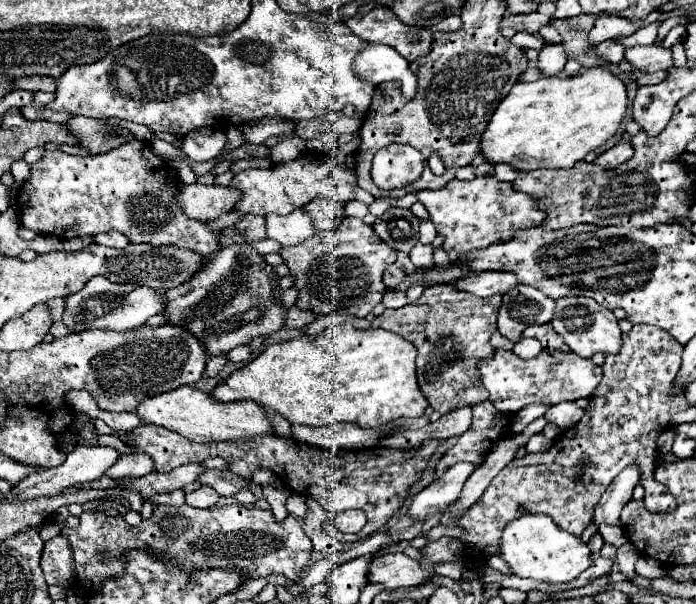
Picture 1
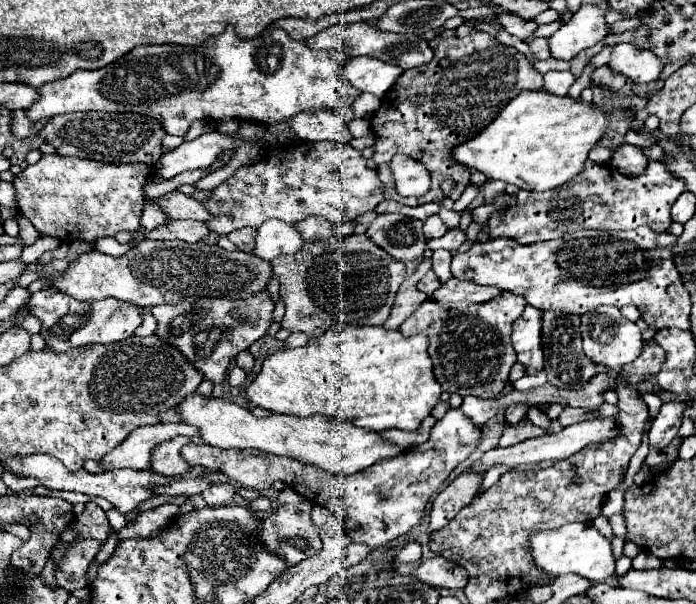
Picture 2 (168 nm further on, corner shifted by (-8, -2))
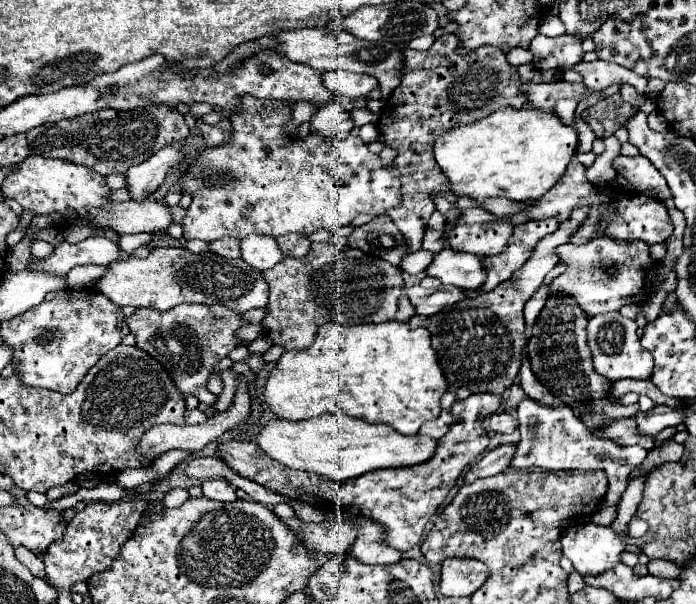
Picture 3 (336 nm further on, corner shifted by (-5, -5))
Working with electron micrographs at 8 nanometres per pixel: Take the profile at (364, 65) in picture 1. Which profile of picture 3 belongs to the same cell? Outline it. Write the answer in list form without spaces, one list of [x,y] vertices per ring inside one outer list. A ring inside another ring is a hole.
[[[325,72],[325,86],[341,96],[357,98],[367,96],[371,90],[379,88],[379,82],[369,74],[353,74],[353,72]]]

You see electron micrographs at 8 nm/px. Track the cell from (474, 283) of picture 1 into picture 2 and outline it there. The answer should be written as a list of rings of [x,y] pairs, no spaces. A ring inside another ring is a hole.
[[[448,279],[440,289],[432,293],[432,301],[448,303],[448,301],[474,301],[474,303],[484,303],[492,297],[496,297],[500,289],[496,287],[480,287],[476,283],[468,281],[458,281],[458,279]]]

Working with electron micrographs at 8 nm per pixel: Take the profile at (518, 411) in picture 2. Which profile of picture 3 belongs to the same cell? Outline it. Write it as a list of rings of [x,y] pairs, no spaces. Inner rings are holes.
[[[507,412],[493,414],[489,418],[489,426],[491,426],[491,430],[495,430],[499,434],[511,434],[511,432],[515,432],[515,416],[507,414]]]

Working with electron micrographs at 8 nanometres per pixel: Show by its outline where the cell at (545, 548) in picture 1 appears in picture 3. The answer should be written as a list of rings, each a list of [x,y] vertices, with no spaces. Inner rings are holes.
[[[591,522],[575,526],[561,536],[561,554],[571,560],[581,576],[597,576],[611,570],[623,550],[623,540],[611,528]]]

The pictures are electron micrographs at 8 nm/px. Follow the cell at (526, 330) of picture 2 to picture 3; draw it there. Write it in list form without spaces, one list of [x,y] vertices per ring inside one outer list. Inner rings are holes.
[[[523,346],[523,352],[521,352],[521,368],[519,368],[519,384],[521,388],[525,390],[525,394],[533,400],[539,400],[547,406],[553,406],[555,404],[555,398],[549,394],[549,390],[533,376],[531,372],[531,364],[529,364],[529,356],[527,356],[527,346]]]

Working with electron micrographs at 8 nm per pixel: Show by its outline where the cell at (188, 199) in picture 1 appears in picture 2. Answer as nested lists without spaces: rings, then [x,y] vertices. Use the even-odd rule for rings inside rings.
[[[172,191],[164,197],[154,199],[158,207],[166,213],[168,219],[194,219],[194,221],[206,221],[212,219],[212,215],[204,209],[204,205],[192,197],[186,197],[180,191]]]

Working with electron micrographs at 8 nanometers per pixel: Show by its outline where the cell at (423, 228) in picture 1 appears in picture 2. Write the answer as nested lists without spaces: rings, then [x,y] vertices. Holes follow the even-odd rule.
[[[457,227],[452,229],[452,231],[447,231],[447,233],[440,238],[427,241],[427,246],[433,251],[437,249],[446,249],[448,251],[452,251],[458,250],[465,240],[466,235],[464,235],[460,228]]]

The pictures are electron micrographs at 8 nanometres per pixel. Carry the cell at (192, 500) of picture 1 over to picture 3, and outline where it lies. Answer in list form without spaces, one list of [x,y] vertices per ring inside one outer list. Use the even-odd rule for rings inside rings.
[[[207,480],[203,482],[203,494],[211,500],[221,500],[221,502],[231,502],[235,500],[235,486],[231,482],[225,482],[225,480]]]

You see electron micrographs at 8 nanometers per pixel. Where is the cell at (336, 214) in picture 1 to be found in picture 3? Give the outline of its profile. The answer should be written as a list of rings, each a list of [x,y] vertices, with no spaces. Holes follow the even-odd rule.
[[[295,232],[285,234],[285,236],[277,238],[277,242],[287,256],[295,256],[295,258],[301,258],[301,256],[309,254],[309,250],[311,250],[311,240],[305,234],[295,234]]]

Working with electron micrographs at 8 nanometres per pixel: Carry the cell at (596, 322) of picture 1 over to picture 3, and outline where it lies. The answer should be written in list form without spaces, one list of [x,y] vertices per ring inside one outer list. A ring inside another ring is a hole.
[[[619,312],[599,314],[589,318],[587,324],[587,346],[593,354],[593,368],[597,374],[609,378],[609,380],[621,380],[621,378],[635,378],[635,380],[647,380],[653,372],[653,356],[641,346],[637,336],[637,324],[635,320],[623,318]]]

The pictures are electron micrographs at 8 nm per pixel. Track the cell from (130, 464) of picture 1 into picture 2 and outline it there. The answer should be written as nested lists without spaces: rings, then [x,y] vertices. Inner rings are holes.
[[[176,437],[168,443],[158,445],[152,455],[152,471],[160,475],[174,475],[174,477],[188,473],[192,467],[180,455],[180,449],[184,445],[186,445],[184,437]]]

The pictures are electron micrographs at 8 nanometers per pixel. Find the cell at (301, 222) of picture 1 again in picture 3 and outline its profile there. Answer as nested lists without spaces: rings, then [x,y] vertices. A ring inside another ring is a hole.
[[[249,234],[247,238],[241,240],[241,258],[245,258],[249,266],[263,272],[273,268],[277,262],[281,262],[285,254],[281,252],[275,236]]]

